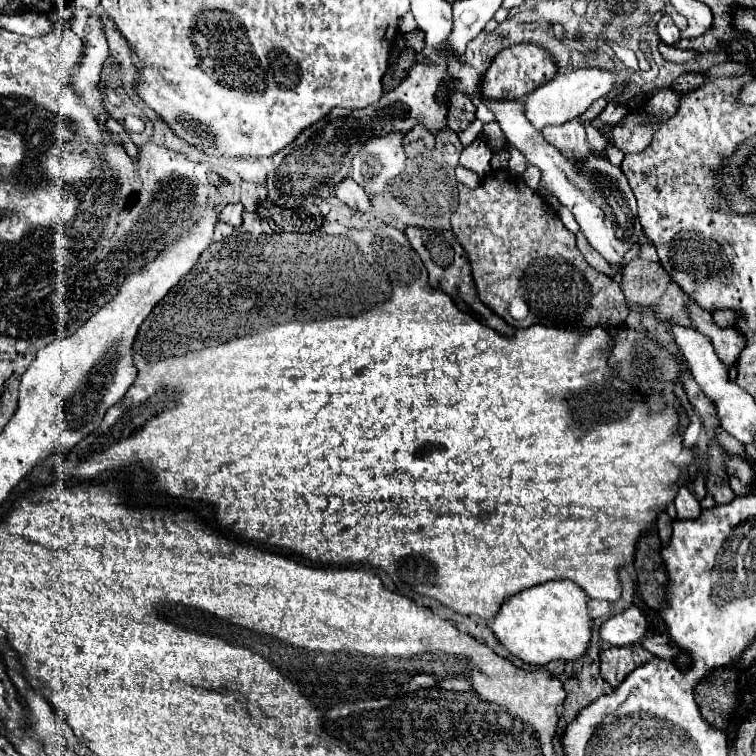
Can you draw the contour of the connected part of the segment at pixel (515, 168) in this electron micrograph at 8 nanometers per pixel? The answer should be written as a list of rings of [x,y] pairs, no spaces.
[[[510,147],[508,149],[510,151],[510,161],[508,161],[508,171],[512,171],[512,173],[518,173],[518,175],[522,175],[524,173],[524,169],[526,169],[526,159],[518,153],[518,149],[514,149],[514,147]]]

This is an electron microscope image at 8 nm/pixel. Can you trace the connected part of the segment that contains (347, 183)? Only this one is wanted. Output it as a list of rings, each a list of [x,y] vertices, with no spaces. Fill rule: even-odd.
[[[344,177],[336,187],[334,187],[334,191],[336,191],[336,197],[340,199],[340,201],[346,201],[350,207],[354,207],[354,209],[358,209],[358,211],[368,211],[370,209],[370,199],[368,199],[368,195],[364,193],[364,189],[358,185],[358,183],[354,183],[354,179],[352,177]]]

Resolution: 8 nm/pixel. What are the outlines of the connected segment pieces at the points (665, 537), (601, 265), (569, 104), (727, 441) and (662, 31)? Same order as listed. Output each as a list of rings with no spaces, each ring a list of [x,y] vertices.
[[[662,513],[662,515],[658,517],[658,535],[660,535],[662,543],[668,545],[670,535],[672,535],[672,519],[670,519],[668,513]]]
[[[576,233],[576,239],[578,239],[578,249],[580,249],[580,253],[584,255],[584,259],[586,259],[596,271],[606,273],[606,275],[614,275],[614,273],[620,273],[620,271],[622,271],[622,267],[610,267],[610,265],[606,265],[604,257],[590,247],[590,243],[586,241],[586,237],[582,237],[582,233]]]
[[[580,67],[580,69],[572,69],[570,73],[556,75],[552,81],[540,85],[528,95],[526,117],[536,129],[542,129],[546,125],[562,125],[582,115],[598,97],[604,97],[606,93],[610,93],[614,83],[616,83],[614,73],[610,73],[604,67]]]
[[[718,429],[718,431],[716,431],[716,435],[718,435],[718,439],[720,439],[722,447],[724,447],[728,453],[732,453],[732,455],[740,455],[740,457],[744,457],[750,465],[754,465],[754,459],[746,455],[746,449],[744,449],[744,445],[742,445],[738,439],[730,437],[730,435],[728,435],[726,431],[722,431],[722,429]]]
[[[664,13],[664,15],[660,17],[656,29],[658,29],[660,39],[662,39],[666,45],[672,45],[672,43],[676,43],[676,41],[680,39],[680,29],[674,25],[674,21],[672,21],[672,17],[670,17],[668,13]]]

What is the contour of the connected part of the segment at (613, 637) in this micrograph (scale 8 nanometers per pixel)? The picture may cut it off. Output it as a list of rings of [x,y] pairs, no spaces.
[[[630,607],[624,613],[604,621],[600,627],[602,639],[614,647],[640,645],[646,639],[646,633],[648,633],[648,623],[640,607]]]

